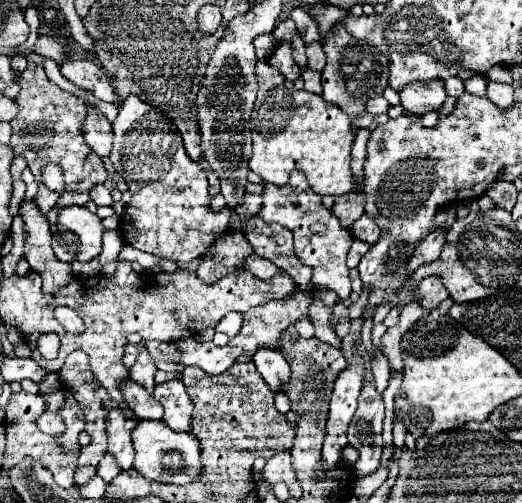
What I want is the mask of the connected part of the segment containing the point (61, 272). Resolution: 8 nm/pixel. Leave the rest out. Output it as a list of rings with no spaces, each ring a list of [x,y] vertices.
[[[21,201],[19,215],[25,223],[25,259],[31,271],[43,277],[43,291],[55,293],[63,289],[73,279],[73,273],[69,263],[59,263],[51,255],[51,231],[45,215],[35,201]]]

